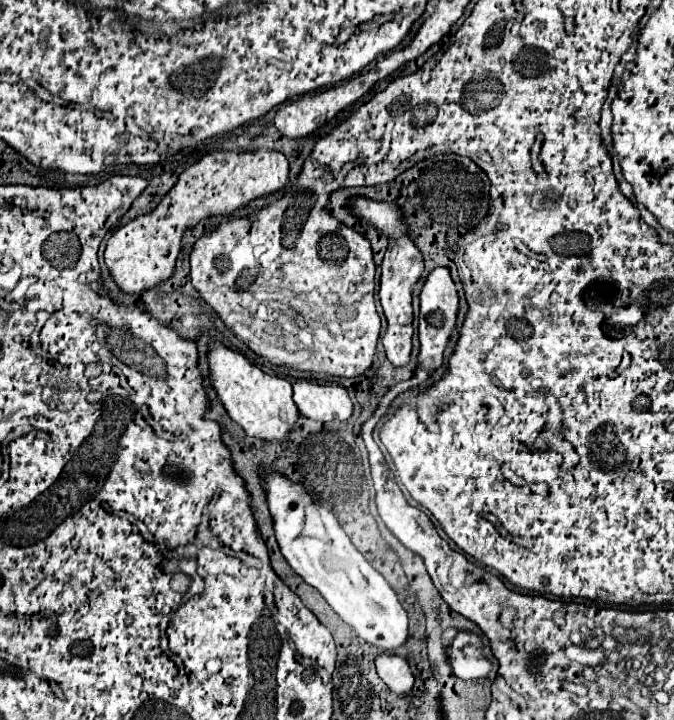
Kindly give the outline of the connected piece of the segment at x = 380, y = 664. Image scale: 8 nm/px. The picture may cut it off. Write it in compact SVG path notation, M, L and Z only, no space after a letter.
M383 652L375 658L375 666L377 666L377 674L389 686L391 692L395 692L399 696L411 694L415 678L411 674L411 668L409 668L407 660L403 660L397 654Z

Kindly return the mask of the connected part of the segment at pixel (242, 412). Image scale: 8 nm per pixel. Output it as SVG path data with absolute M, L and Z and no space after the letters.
M211 344L209 352L209 370L213 388L223 402L231 420L235 420L249 436L259 440L283 440L291 434L291 426L299 420L299 410L293 402L293 388L287 380L263 374L257 366L253 366L243 354L225 348L223 344Z

